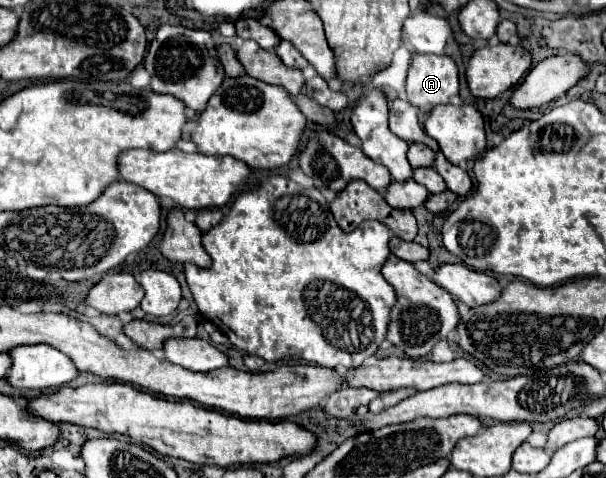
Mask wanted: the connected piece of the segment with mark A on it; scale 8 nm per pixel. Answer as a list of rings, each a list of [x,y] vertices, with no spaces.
[[[415,55],[407,73],[407,101],[423,111],[435,105],[447,105],[451,95],[459,93],[459,69],[447,55]]]

